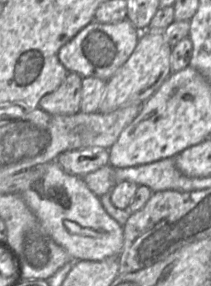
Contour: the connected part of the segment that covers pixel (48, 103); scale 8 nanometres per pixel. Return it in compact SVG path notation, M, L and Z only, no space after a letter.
M69 72L59 87L44 95L39 101L39 108L59 115L73 115L80 111L82 77Z

